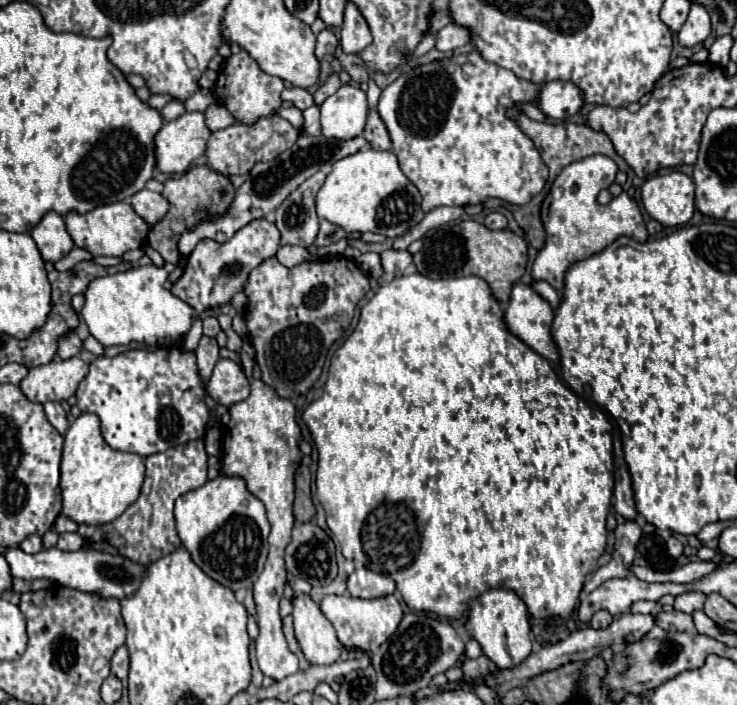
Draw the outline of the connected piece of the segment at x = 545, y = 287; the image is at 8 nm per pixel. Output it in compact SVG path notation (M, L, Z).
M534 281L534 283L532 283L532 289L534 289L540 297L544 297L544 299L550 303L550 307L554 309L554 303L558 303L558 293L556 293L556 289L554 289L550 283L546 283L546 281Z

